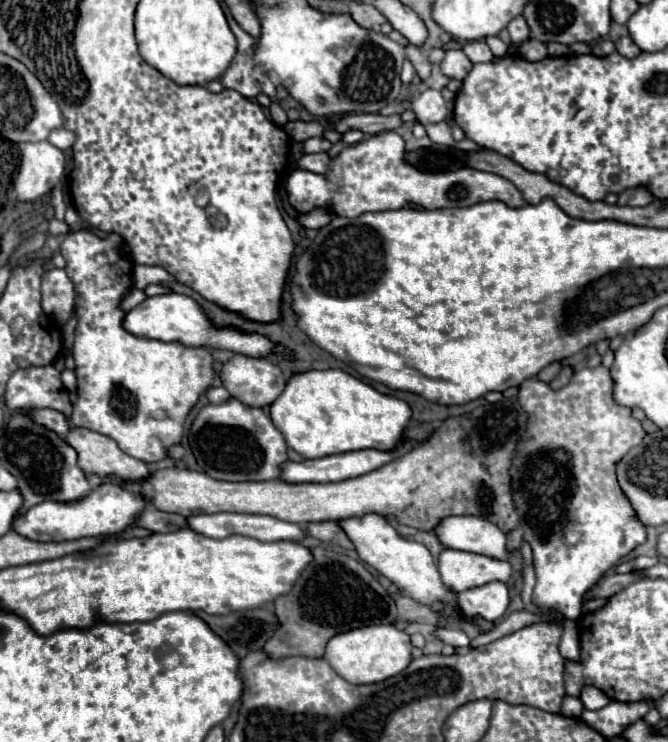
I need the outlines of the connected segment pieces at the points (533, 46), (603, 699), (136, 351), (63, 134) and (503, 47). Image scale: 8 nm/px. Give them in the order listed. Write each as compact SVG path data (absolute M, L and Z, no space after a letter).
M528 39L522 47L520 47L520 55L528 61L540 61L544 57L548 57L546 53L546 45L544 43L538 43L536 39Z
M584 687L580 701L584 703L586 709L602 709L610 703L610 699L606 695L602 695L602 691L598 691L596 687Z
M72 231L60 245L60 253L62 257L66 259L66 267L64 271L68 273L70 281L74 283L74 291L76 291L76 303L74 303L74 317L78 319L78 325L76 325L76 335L74 335L74 349L72 349L72 355L74 355L74 361L76 361L76 379L78 379L78 401L74 403L74 411L72 411L72 425L76 427L84 427L84 429L92 429L96 433L102 433L102 435L108 435L112 437L122 451L126 451L128 455L144 461L144 463L154 463L154 461L160 461L164 457L168 457L168 447L170 445L176 445L180 443L182 439L182 433L184 433L184 421L186 421L186 415L188 411L194 407L194 403L198 401L200 393L204 393L212 379L214 379L214 369L212 369L212 357L208 353L208 349L204 347L184 347L182 343L164 343L164 341L156 341L156 339L144 339L144 337L132 337L120 323L116 323L116 311L120 311L120 303L124 299L124 295L128 293L128 271L132 271L134 263L132 259L128 259L128 255L124 253L124 239L118 235L118 233L108 233L106 237L98 237L94 235L92 231Z
M60 127L60 129L54 129L50 135L48 135L48 141L54 145L54 147L58 147L58 149L70 149L72 147L72 143L74 143L74 133L72 131L68 131L68 129L64 129L64 127Z
M486 37L486 43L488 43L490 51L492 51L496 57L502 57L502 55L508 53L508 45L506 45L502 39L498 39L498 37Z

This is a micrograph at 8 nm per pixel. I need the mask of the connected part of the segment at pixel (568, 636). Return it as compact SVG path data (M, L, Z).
M566 621L560 641L560 655L566 659L578 659L580 647L578 647L578 633L576 633L576 621Z

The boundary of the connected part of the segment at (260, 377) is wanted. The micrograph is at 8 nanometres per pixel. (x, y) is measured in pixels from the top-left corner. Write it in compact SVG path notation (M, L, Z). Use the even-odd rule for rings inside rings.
M246 355L230 357L220 371L222 385L234 399L248 407L270 405L286 387L278 365L268 359L250 359Z

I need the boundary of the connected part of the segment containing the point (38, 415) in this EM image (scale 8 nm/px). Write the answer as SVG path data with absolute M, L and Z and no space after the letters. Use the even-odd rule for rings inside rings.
M42 409L42 411L18 411L18 413L28 413L34 415L34 419L38 419L38 423L42 423L44 427L48 427L50 431L66 437L70 431L70 421L64 413L54 411L54 409Z

